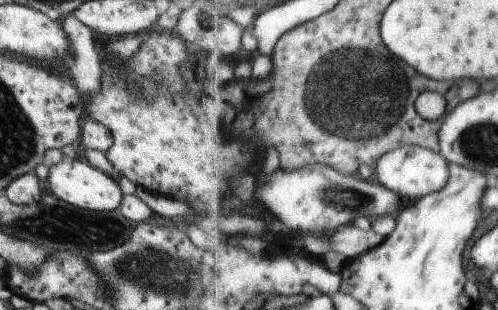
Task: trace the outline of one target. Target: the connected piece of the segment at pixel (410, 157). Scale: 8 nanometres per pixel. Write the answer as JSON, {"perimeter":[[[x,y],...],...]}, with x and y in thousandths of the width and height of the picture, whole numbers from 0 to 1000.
{"perimeter":[[[809,471],[759,516],[759,542],[749,571],[813,642],[841,648],[845,639],[865,635],[876,619],[888,619],[900,600],[906,584],[906,526],[886,487],[849,471]]]}

